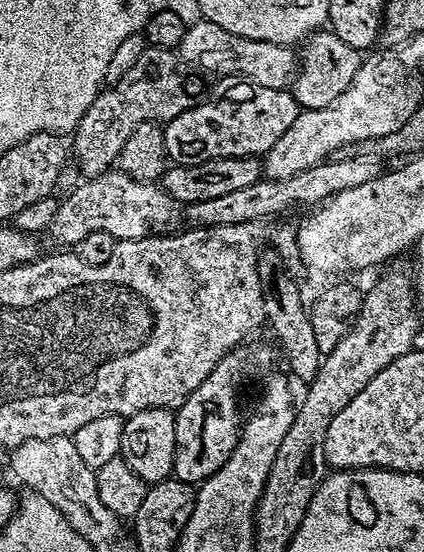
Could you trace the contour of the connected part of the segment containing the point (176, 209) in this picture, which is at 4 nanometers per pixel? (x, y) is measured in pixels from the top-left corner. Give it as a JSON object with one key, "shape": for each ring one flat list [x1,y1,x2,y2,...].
{"shape":[[117,168,95,178,86,178,65,199,58,203,58,211,52,220,48,237,58,248,77,247,84,236,92,232,108,232,119,240,124,238,145,238,161,236,173,231,178,221,183,221,183,207,161,185,152,182,132,180]]}

